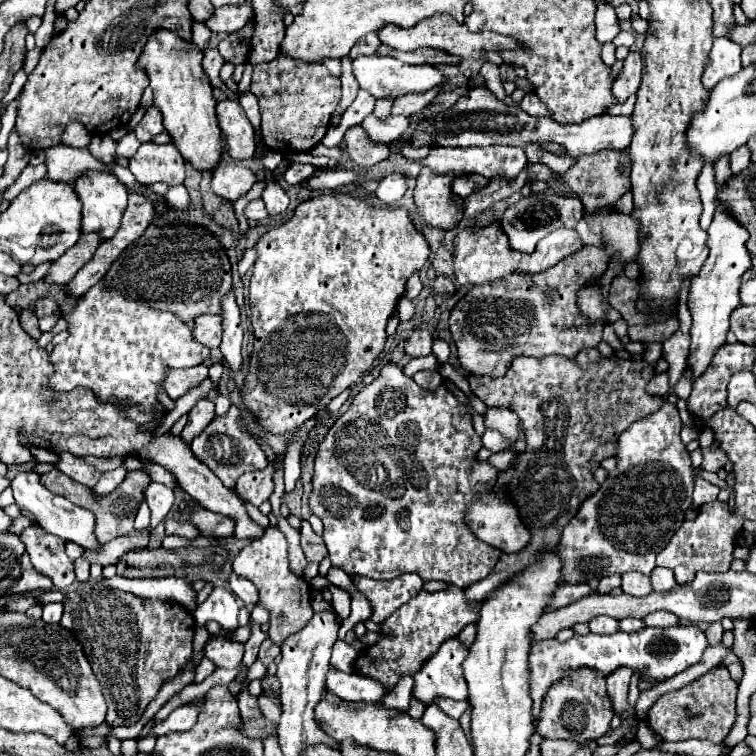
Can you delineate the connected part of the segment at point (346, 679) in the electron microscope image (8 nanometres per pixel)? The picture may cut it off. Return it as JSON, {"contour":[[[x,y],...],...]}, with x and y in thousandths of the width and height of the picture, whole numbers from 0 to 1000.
{"contour":[[[437,886],[431,892],[429,913],[447,921],[450,926],[463,929],[497,929],[511,918],[492,899],[479,899],[479,894],[458,892],[450,886]]]}

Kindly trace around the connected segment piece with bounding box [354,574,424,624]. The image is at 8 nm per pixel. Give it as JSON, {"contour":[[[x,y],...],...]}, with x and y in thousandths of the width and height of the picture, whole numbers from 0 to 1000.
{"contour":[[[537,759],[521,767],[492,767],[492,765],[474,765],[468,775],[484,786],[495,810],[492,820],[503,825],[505,817],[524,810],[537,791],[548,791],[558,780],[558,767],[553,762]]]}

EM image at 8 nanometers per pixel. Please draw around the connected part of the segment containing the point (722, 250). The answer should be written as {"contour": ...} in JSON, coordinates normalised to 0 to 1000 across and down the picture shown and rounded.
{"contour":[[[952,272],[937,302],[934,323],[939,328],[939,336],[926,362],[915,370],[910,389],[910,410],[915,415],[915,455],[910,471],[910,489],[915,489],[915,505],[931,495],[950,460],[960,455],[960,442],[966,439],[966,415],[979,402],[979,368],[987,357],[995,354],[987,317],[989,307]]]}

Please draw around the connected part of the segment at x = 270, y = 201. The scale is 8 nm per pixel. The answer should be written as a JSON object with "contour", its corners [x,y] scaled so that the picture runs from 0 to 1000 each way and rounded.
{"contour":[[[352,235],[352,246],[349,246],[349,254],[347,254],[347,265],[352,270],[352,278],[357,286],[365,286],[365,283],[376,283],[378,275],[381,275],[381,259],[376,254],[376,249],[368,243],[368,241],[360,241],[357,235]]]}

